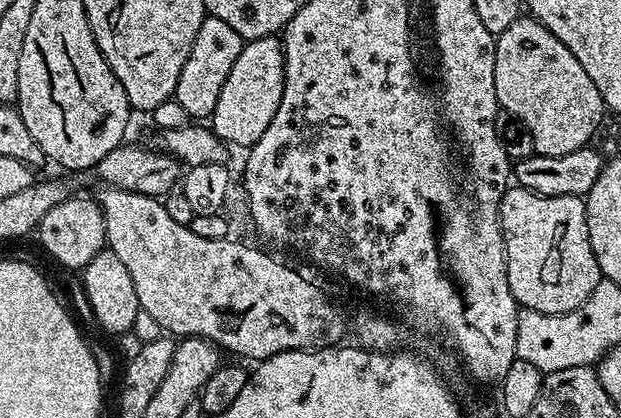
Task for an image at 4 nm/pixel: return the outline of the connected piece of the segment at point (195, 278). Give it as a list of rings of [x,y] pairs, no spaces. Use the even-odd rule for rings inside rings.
[[[109,186],[101,189],[103,192],[96,196],[98,205],[102,207],[104,214],[104,226],[106,227],[106,243],[109,251],[116,254],[116,258],[120,258],[120,262],[124,262],[128,274],[132,277],[132,286],[136,286],[136,298],[138,299],[138,307],[144,314],[148,314],[154,321],[158,322],[162,327],[163,333],[169,334],[174,338],[185,338],[188,336],[200,336],[204,340],[210,340],[217,344],[223,353],[235,352],[243,361],[254,360],[253,362],[261,362],[272,358],[281,352],[305,352],[315,348],[333,348],[341,345],[342,340],[348,336],[348,320],[346,324],[346,316],[309,280],[306,276],[301,276],[294,268],[289,268],[286,264],[281,264],[274,256],[269,256],[266,252],[261,252],[258,248],[253,248],[250,244],[241,244],[235,238],[227,238],[225,240],[217,240],[216,238],[200,238],[200,234],[192,234],[190,225],[175,222],[168,215],[165,203],[157,196],[145,196],[144,194],[136,194],[132,190],[120,190],[119,188],[111,188]]]

